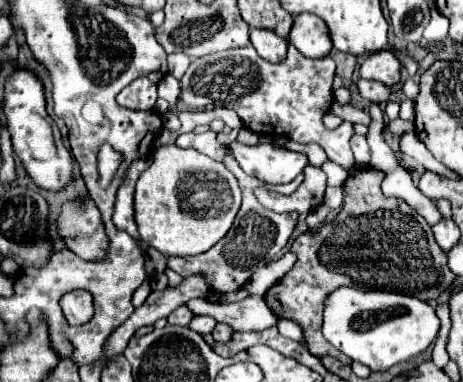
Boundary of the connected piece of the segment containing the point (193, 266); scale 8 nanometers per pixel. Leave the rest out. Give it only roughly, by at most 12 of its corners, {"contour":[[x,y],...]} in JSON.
{"contour":[[233,158],[243,204],[209,250],[167,258],[215,294],[243,288],[293,234],[297,212],[267,212]]}

